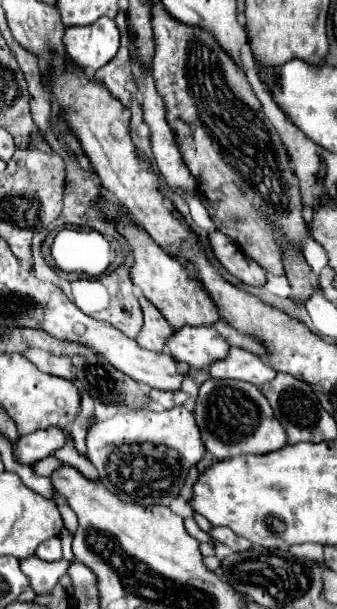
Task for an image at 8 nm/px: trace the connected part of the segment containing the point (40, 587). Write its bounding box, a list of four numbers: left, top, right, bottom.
[20,555,72,593]

